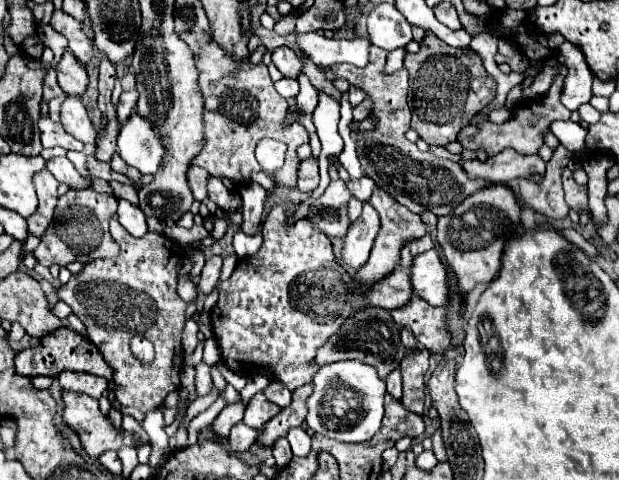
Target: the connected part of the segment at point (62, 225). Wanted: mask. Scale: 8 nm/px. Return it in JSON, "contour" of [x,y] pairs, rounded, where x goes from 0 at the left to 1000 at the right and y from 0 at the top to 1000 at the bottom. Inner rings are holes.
{"contour":[[[147,392],[134,396],[111,396],[108,404],[95,408],[89,458],[79,471],[73,496],[57,517],[53,533],[69,554],[108,554],[115,546],[147,546],[157,538],[186,538],[192,533],[192,513],[183,504],[176,488],[176,458],[189,442],[189,413],[183,404],[160,404]],[[108,433],[128,433],[128,450],[108,446]]]}

